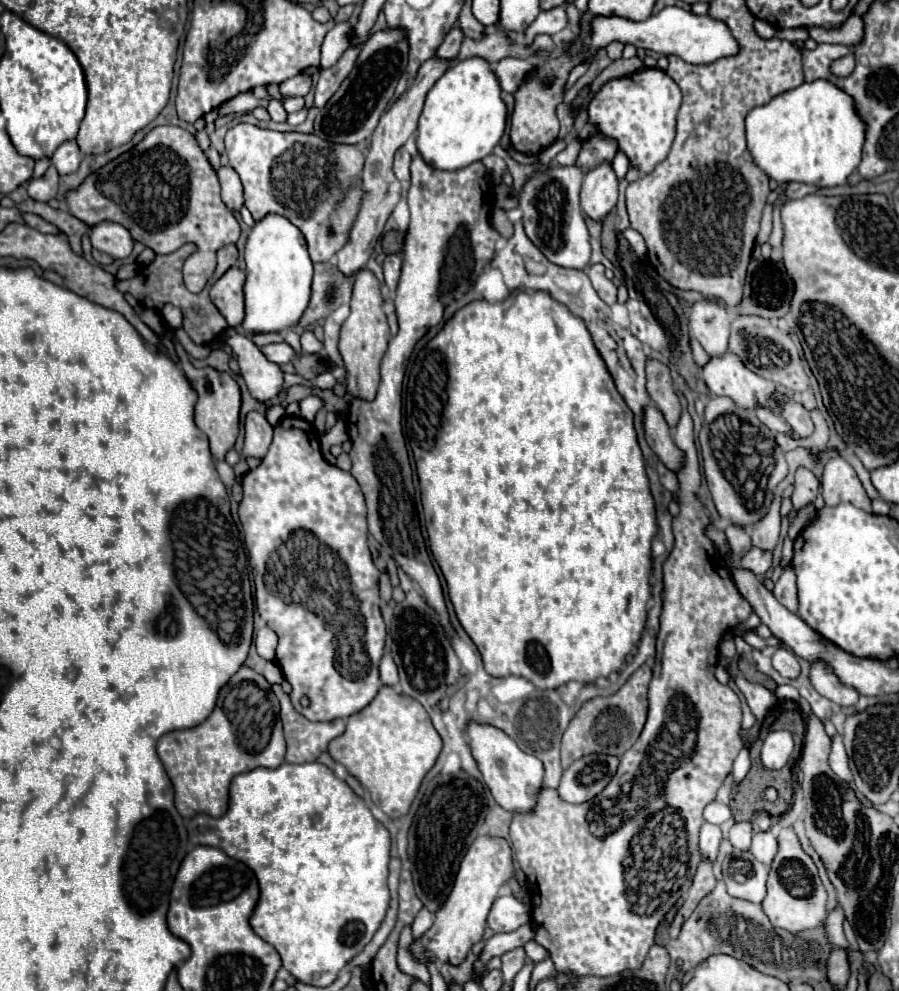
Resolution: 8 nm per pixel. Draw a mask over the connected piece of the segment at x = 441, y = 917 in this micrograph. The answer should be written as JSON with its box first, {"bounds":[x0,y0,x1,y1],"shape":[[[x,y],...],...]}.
{"bounds":[412,836,514,964],"shape":[[[478,836],[478,840],[474,840],[474,844],[468,848],[456,874],[454,888],[444,906],[436,912],[432,928],[412,944],[414,956],[420,958],[422,962],[436,960],[436,962],[460,964],[474,946],[474,942],[482,940],[486,928],[486,916],[494,900],[498,898],[500,890],[512,876],[514,876],[514,866],[512,866],[512,848],[508,840],[498,836]]]}

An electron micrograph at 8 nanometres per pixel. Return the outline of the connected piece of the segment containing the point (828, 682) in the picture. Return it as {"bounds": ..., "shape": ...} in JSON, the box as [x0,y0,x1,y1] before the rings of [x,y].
{"bounds":[810,662,858,706],"shape":[[[814,662],[812,670],[810,670],[810,682],[812,686],[826,698],[830,698],[832,702],[836,702],[838,706],[854,706],[858,702],[858,692],[854,692],[854,688],[846,688],[844,684],[840,684],[840,680],[822,664],[822,662]]]}

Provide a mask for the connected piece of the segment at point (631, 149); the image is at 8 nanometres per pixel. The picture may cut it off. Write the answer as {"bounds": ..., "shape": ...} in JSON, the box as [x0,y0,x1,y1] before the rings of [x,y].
{"bounds":[590,68,682,174],"shape":[[[646,68],[624,78],[610,80],[590,102],[590,122],[598,124],[600,132],[618,140],[620,150],[626,152],[632,166],[648,174],[658,162],[662,162],[676,136],[676,114],[682,102],[680,88],[674,80],[658,70]]]}

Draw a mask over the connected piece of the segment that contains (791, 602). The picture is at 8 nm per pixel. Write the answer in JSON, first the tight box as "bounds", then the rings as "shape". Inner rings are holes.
{"bounds":[772,568,798,612],"shape":[[[786,568],[780,576],[780,580],[774,584],[772,590],[774,598],[786,606],[790,612],[798,610],[798,590],[796,590],[796,574],[792,568]]]}

